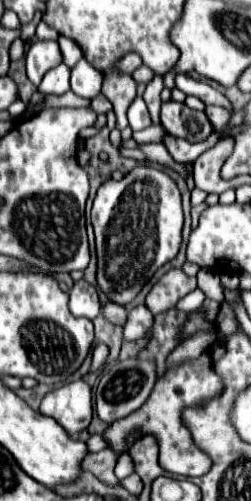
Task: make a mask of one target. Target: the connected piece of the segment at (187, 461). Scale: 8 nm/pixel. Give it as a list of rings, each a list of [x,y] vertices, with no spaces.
[[[204,351],[198,359],[188,359],[188,361],[182,361],[180,365],[170,367],[158,379],[158,385],[154,387],[154,393],[148,397],[148,401],[138,411],[134,411],[134,415],[128,415],[124,419],[110,423],[110,427],[104,431],[104,439],[116,455],[122,455],[126,451],[128,437],[152,435],[158,441],[160,465],[164,471],[174,475],[184,475],[184,477],[204,475],[210,471],[212,459],[194,443],[190,429],[182,423],[182,413],[188,407],[204,407],[206,403],[222,395],[222,387],[224,383],[222,383],[222,377],[214,371],[212,355]]]

